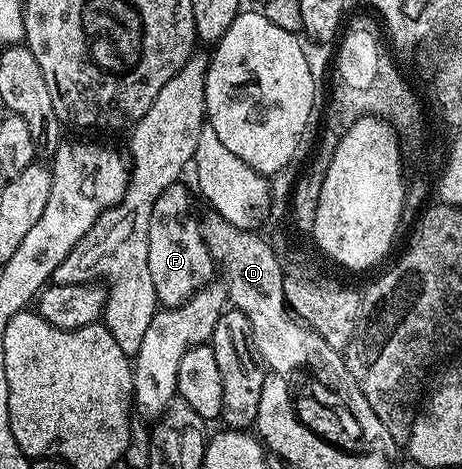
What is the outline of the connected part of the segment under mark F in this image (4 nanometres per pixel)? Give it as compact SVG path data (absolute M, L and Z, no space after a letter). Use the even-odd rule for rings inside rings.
M182 183L169 185L164 195L156 199L156 207L152 207L152 219L148 223L148 271L152 271L152 287L156 287L158 304L162 307L184 303L189 297L196 295L196 291L215 280L216 262L202 238L200 217L199 214L194 214L194 201Z

